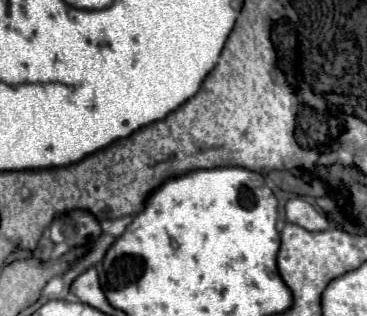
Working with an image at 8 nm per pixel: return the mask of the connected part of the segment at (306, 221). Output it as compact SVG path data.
M302 198L288 200L286 218L288 218L288 222L298 224L298 226L302 226L306 230L312 230L312 232L320 232L320 230L326 230L330 226L326 216Z

